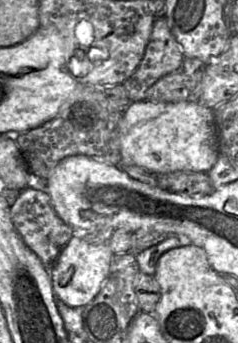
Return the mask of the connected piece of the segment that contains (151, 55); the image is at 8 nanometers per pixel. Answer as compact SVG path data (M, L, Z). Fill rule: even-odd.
M165 16L155 19L142 60L122 83L130 101L146 100L148 89L163 76L180 71L184 58Z

